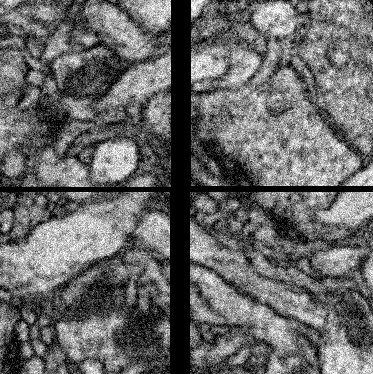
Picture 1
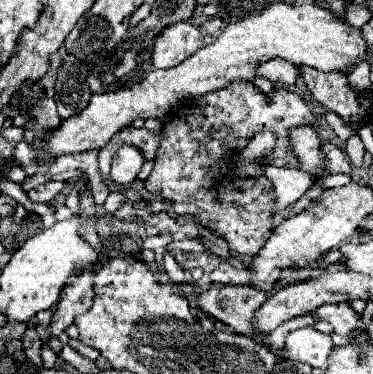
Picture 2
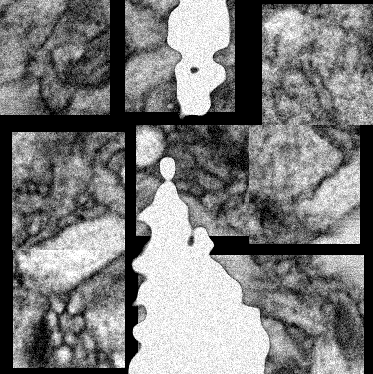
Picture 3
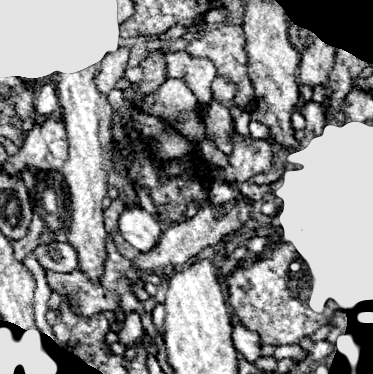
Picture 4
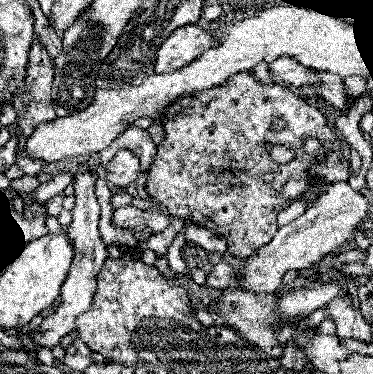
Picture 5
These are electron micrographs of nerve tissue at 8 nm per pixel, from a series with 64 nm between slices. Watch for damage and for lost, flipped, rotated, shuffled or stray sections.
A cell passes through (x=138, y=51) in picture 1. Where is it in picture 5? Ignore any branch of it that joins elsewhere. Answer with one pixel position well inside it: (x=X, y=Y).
(x=182, y=48)

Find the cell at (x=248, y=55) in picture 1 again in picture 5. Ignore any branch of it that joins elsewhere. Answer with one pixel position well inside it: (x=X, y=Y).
(x=285, y=69)

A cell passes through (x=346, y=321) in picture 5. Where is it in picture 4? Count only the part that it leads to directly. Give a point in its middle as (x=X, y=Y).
(x=361, y=107)

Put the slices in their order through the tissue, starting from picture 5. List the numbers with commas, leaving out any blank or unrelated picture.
5, 2, 4, 3, 1

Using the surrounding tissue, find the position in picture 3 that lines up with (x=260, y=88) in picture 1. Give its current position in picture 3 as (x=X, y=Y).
(x=269, y=93)

